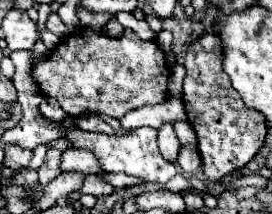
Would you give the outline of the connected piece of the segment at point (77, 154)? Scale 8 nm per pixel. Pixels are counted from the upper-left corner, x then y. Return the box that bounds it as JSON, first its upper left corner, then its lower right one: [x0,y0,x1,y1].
[61,150,105,174]

